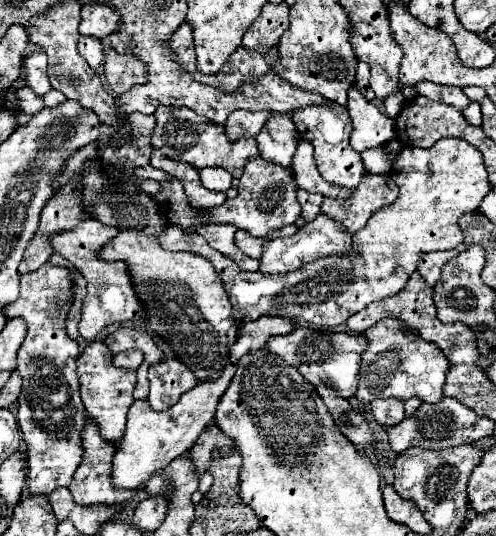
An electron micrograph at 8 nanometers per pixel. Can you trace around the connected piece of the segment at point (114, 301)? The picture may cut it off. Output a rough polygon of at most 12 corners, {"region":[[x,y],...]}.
{"region":[[84,220],[52,238],[88,280],[80,336],[146,318],[124,262],[102,248],[118,228]]}

